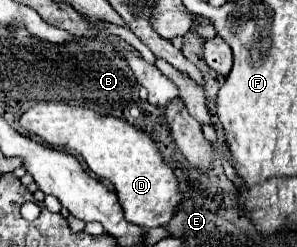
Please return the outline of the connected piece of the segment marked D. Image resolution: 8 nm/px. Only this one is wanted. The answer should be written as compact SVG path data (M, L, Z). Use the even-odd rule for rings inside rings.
M60 101L36 103L22 113L20 125L38 135L48 147L80 155L98 179L112 181L126 221L146 227L160 227L172 219L174 209L182 199L178 181L146 131L130 125L128 121L94 113L88 107Z

